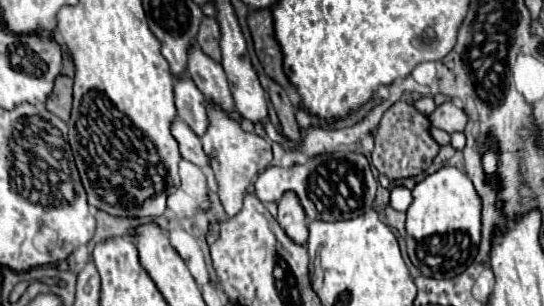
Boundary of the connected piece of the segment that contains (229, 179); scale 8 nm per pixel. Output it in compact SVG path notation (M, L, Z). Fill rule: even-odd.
M208 104L208 118L210 118L210 128L202 136L202 148L206 156L210 158L210 166L214 170L214 178L218 182L218 196L224 206L224 212L232 218L242 210L242 200L246 190L252 186L256 176L268 168L272 162L272 148L268 140L256 136L256 134L246 134L240 128L240 122L228 118L222 110L216 110L214 106Z

